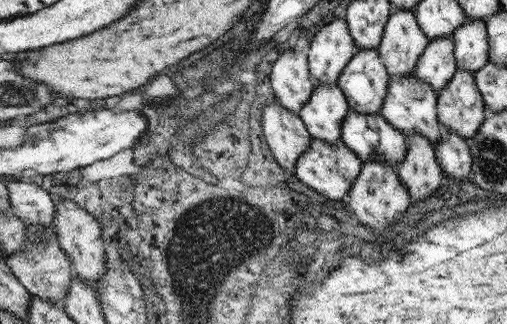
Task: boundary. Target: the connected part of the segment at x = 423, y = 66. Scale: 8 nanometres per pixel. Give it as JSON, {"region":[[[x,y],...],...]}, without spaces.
{"region":[[[440,36],[440,38],[428,42],[428,46],[422,52],[412,74],[418,80],[428,82],[432,86],[432,90],[438,94],[452,80],[456,68],[458,66],[454,62],[454,44],[450,38]]]}

